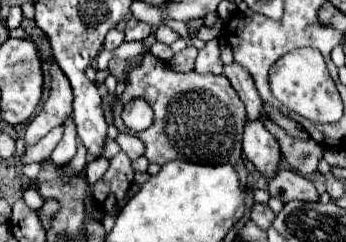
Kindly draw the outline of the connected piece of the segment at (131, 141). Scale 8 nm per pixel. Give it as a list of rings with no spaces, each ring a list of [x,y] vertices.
[[[118,134],[116,136],[116,142],[118,146],[130,156],[130,160],[136,160],[144,154],[144,144],[138,136],[130,136],[130,134]]]

